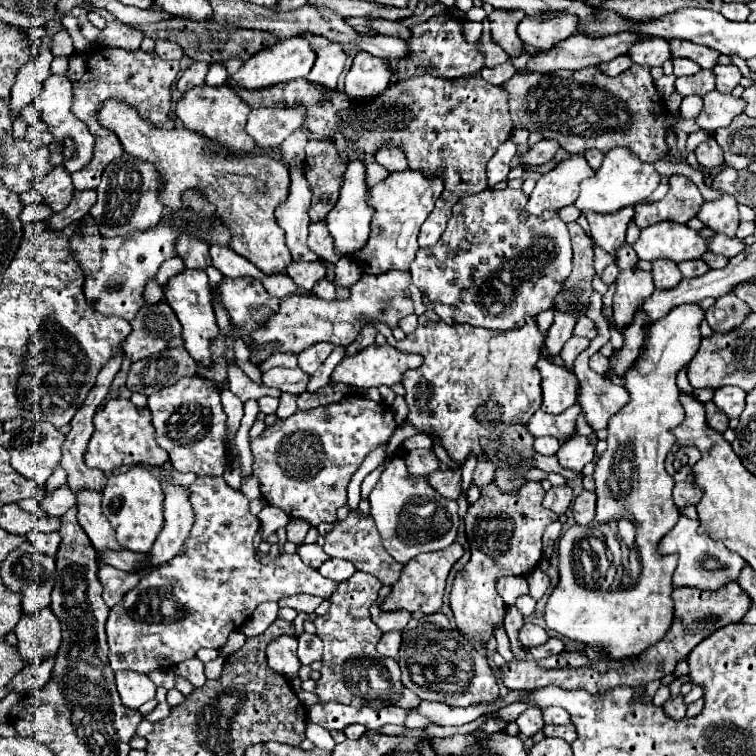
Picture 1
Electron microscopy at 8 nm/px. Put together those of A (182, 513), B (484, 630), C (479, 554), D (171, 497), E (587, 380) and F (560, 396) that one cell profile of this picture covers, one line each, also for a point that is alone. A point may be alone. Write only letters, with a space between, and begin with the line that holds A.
A D
B C
E
F

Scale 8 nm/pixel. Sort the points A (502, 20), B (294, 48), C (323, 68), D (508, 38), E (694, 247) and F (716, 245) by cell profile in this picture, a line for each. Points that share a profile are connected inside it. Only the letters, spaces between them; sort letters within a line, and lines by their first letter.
A D
B
C
E
F

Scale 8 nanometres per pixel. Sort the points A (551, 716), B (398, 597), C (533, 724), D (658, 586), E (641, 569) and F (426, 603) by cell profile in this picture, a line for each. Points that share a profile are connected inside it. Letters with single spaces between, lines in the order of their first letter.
A
B F
C
D E

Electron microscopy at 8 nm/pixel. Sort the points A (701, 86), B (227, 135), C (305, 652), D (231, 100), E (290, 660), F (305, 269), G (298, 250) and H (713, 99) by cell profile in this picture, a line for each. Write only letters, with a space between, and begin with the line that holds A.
A
B D
C
E
F
G
H

